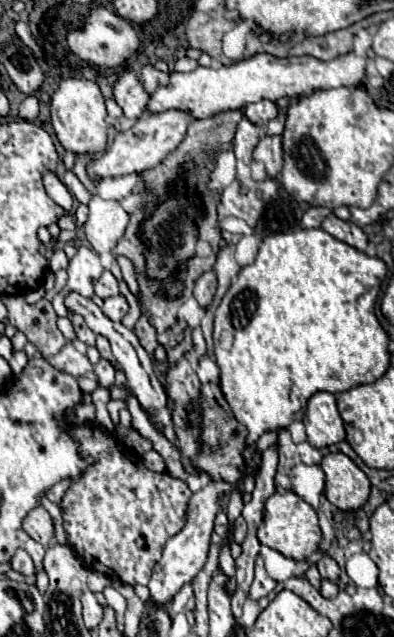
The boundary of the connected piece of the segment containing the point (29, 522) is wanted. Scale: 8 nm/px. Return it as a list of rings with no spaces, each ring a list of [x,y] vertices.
[[[36,506],[34,510],[30,510],[22,522],[22,528],[26,530],[26,534],[40,542],[44,548],[50,548],[54,544],[54,528],[52,528],[52,518],[50,514],[42,508]]]

